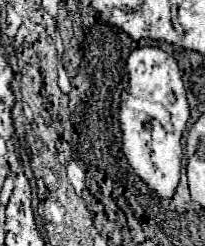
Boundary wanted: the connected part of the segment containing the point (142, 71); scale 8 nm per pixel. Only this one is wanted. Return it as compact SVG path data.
M143 46L129 54L127 58L129 72L129 96L133 98L133 106L129 102L121 102L119 122L123 130L123 154L133 166L135 174L141 176L149 188L161 196L173 196L179 184L181 170L181 134L189 120L189 104L183 86L183 78L177 66L177 60L161 48Z

